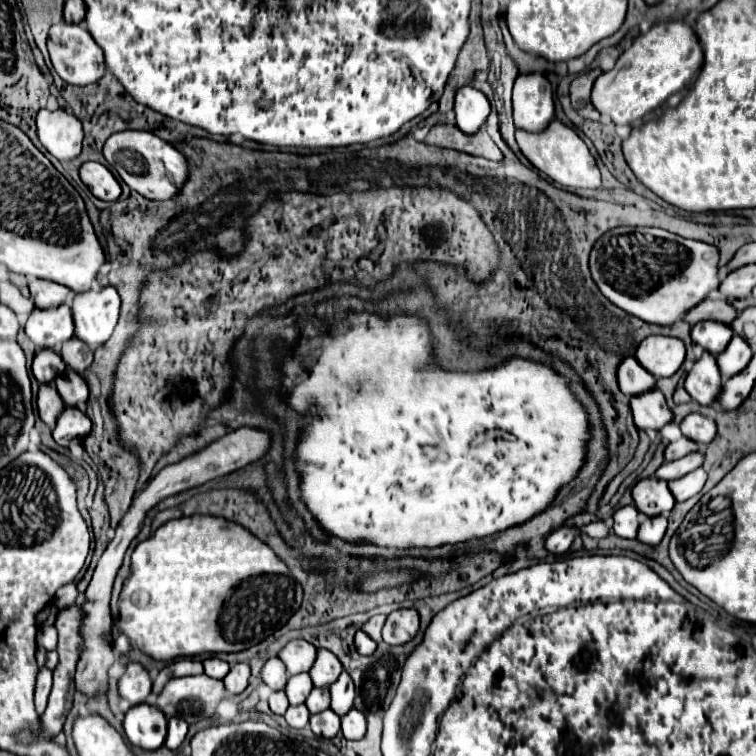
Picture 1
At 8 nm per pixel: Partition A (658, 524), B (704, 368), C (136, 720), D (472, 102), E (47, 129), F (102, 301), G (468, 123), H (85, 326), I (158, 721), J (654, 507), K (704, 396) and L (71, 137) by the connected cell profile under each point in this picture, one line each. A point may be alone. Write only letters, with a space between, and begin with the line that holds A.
A
B K
C I
D G
E L
F H
J

